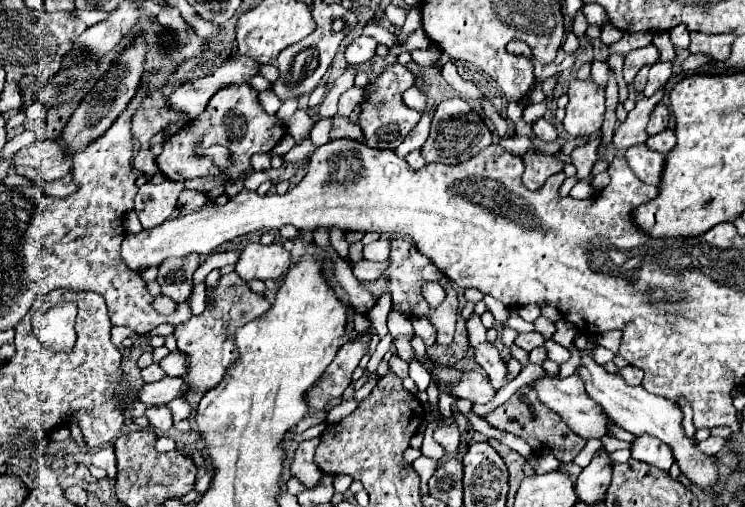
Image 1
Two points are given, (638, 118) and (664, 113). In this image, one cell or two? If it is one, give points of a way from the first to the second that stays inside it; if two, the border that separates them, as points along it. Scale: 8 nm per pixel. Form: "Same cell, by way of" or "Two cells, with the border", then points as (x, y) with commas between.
Two cells, with the border (649, 136), (649, 134), (646, 132), (646, 128), (650, 116), (652, 115), (652, 112), (656, 109), (656, 106), (659, 103), (661, 103)

